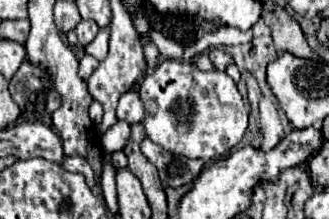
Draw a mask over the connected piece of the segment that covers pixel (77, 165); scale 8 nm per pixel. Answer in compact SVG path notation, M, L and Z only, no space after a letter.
M71 156L71 158L65 158L65 160L61 162L61 166L63 166L65 170L69 170L69 172L79 172L79 174L83 174L83 176L85 176L85 182L87 182L89 188L95 186L93 170L91 170L91 166L87 164L85 158L81 158L81 156Z

